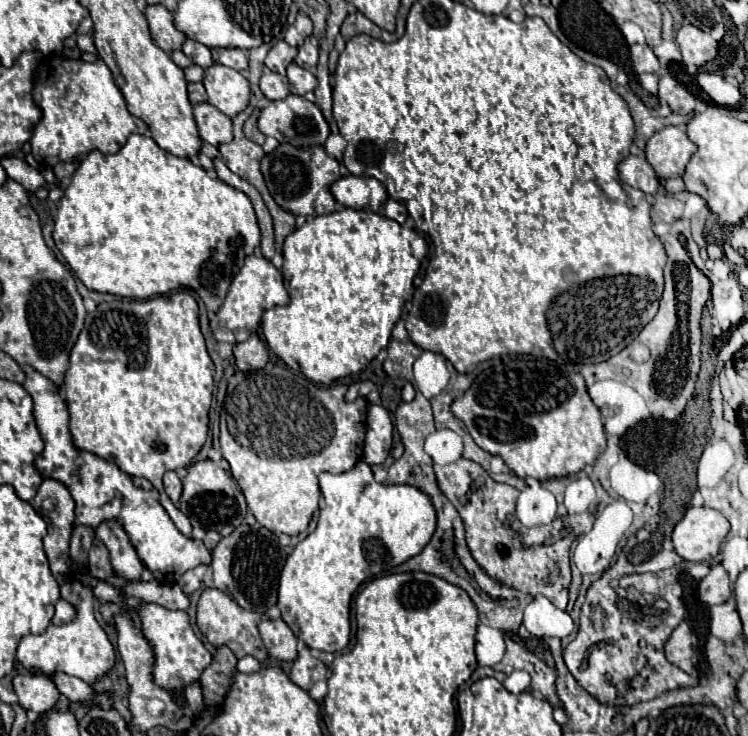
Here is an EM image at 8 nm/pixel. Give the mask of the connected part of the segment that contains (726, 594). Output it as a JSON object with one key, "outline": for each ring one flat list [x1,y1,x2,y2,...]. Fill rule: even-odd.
{"outline":[[714,564,710,568,710,574,700,582,698,598,708,604,724,604,732,596,732,586,728,580,728,572,722,568,722,564]]}

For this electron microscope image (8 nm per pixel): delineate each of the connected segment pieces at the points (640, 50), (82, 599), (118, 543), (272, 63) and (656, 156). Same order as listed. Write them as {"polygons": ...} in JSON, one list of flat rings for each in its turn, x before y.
{"polygons":[[[634,44,634,46,630,46,630,54,632,54,632,64,634,64,634,70,638,72,638,74,642,74,642,72,652,72,652,74,656,74,658,72,658,68,660,68,660,62,658,62,658,58,656,58,656,54,652,52,652,48,650,46,646,46,646,44]],[[74,578,72,582,66,582,60,588,60,596,74,606,76,618,62,626,48,626,48,630,38,636,32,636,32,634,24,636,22,642,18,644,16,658,26,670,44,672,44,674,66,672,70,676,84,680,86,684,94,684,94,680,104,676,114,666,114,646,110,644,106,632,100,628,100,624,94,618,92,588,82,580]],[[110,520,100,524,100,528,96,530,96,538,102,540,102,544,108,548,112,570,116,572,116,576,124,578,126,582,138,582,144,566,138,560,126,532,118,526,118,522]],[[280,40,280,42,276,42,276,44,270,48,270,52,266,54,264,64,266,64,270,70,274,70,274,72,286,74,286,66,294,60,294,56,296,56,296,48,292,48,292,46,286,44,284,40]],[[666,126,646,144,646,160,652,164,660,180,682,176,694,152,696,144,690,142,682,128,676,126]]]}

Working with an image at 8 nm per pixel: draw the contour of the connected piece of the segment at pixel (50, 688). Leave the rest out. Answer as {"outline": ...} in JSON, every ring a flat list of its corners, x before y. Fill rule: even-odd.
{"outline":[[18,674,14,676,12,686,14,686,14,692,18,692,20,706,26,710,34,710,38,714,50,710,60,696,54,682,48,680,46,676]]}

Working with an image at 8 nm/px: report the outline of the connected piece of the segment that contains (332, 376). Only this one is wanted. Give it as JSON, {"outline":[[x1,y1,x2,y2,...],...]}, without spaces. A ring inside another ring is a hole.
{"outline":[[344,208,312,218,302,228,296,228,284,242,282,274,290,302,266,310,262,316,262,332,269,350,292,370,302,372,318,384,330,384,360,372,388,346,390,332,402,314,406,297,414,290,413,280,426,252,428,242,422,234,376,212]]}

